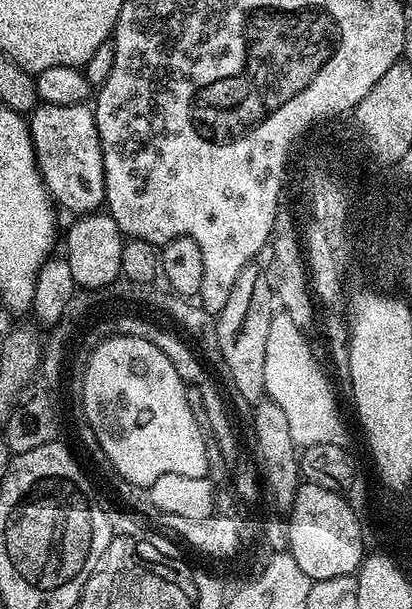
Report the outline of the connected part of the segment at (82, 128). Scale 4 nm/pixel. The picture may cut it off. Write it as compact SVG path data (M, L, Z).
M40 104L30 114L31 138L35 144L35 157L39 160L39 174L47 184L47 191L71 215L96 212L106 202L105 163L101 139L95 122L95 110L90 104Z

